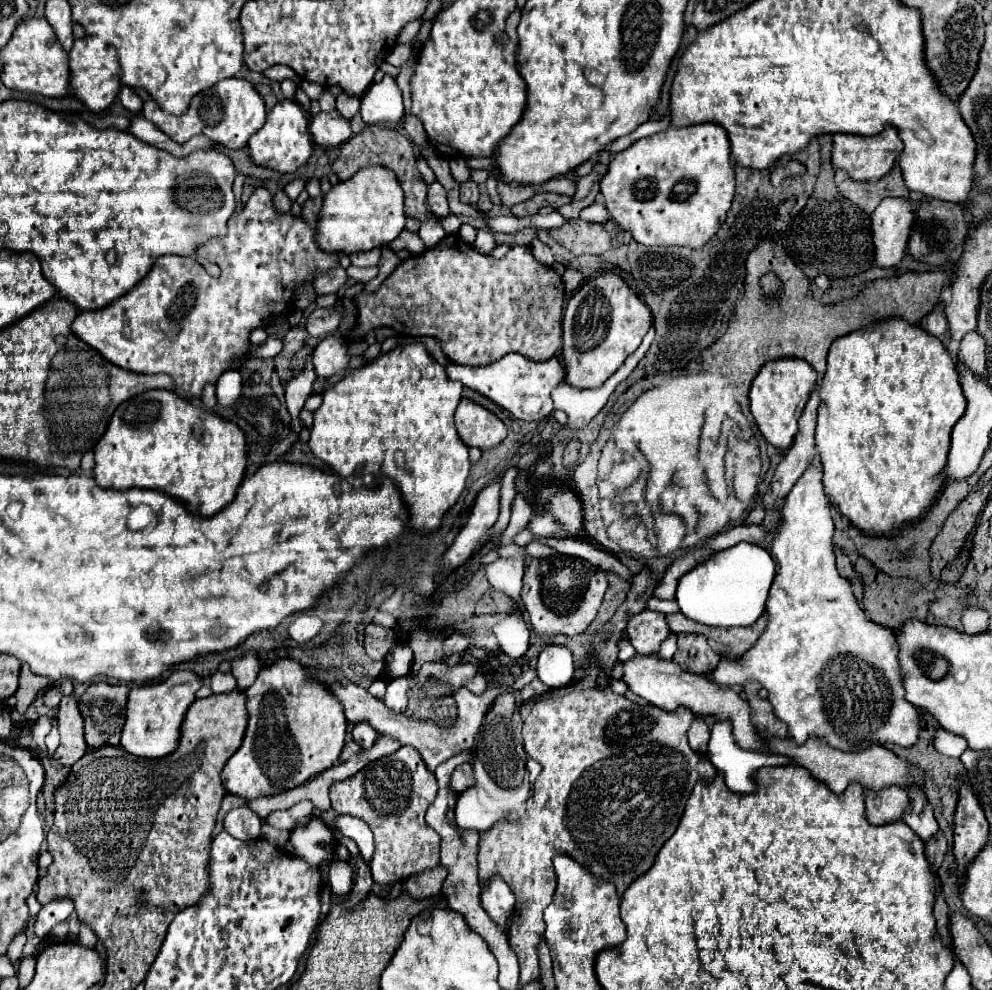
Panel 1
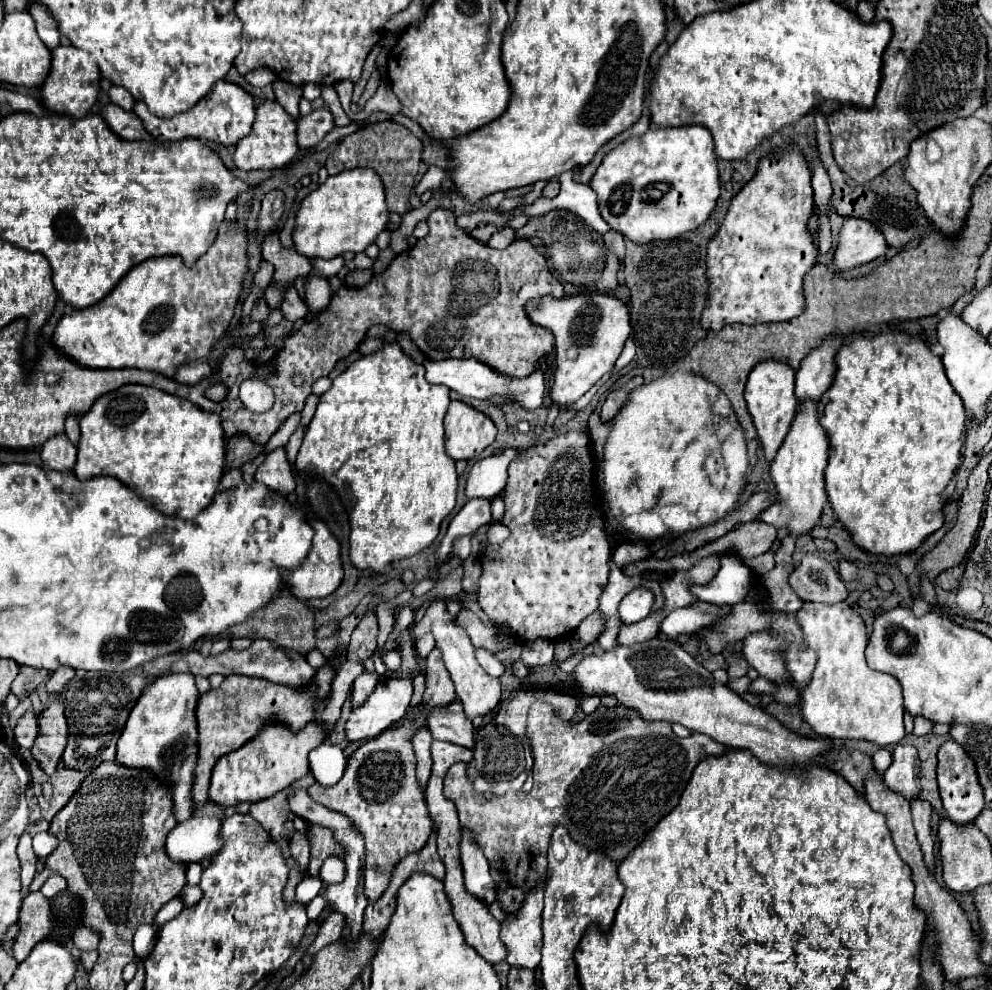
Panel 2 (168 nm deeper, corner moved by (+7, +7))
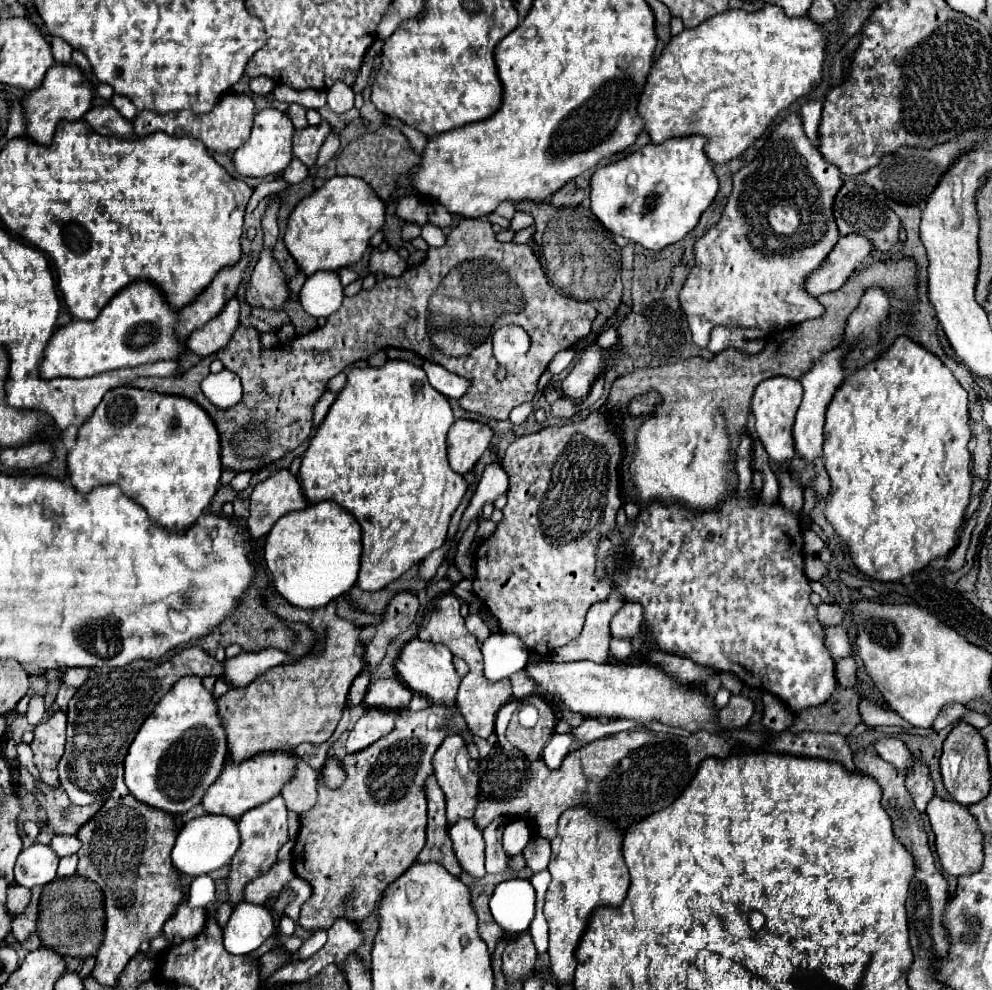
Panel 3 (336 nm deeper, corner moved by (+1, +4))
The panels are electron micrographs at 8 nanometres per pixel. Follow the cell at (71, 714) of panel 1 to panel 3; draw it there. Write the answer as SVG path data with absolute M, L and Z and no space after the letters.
M55 712L51 718L35 726L35 736L31 740L31 750L35 756L35 766L41 772L41 780L49 786L59 786L57 762L65 748L65 712Z

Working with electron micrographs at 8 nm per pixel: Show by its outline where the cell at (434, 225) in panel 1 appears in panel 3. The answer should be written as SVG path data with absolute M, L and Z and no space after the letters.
M425 224L421 236L423 236L423 240L425 240L429 246L435 246L435 248L443 246L445 240L447 240L447 238L445 238L445 232L443 232L441 228L433 226L433 224Z

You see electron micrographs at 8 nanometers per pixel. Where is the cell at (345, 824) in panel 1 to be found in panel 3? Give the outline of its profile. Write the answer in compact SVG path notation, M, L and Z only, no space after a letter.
M301 758L295 766L295 774L289 778L287 786L281 790L285 804L289 810L303 814L315 804L317 798L317 772L305 764Z

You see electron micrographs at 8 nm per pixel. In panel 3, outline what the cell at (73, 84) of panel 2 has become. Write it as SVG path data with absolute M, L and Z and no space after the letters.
M55 64L47 72L41 88L27 92L23 98L23 118L27 120L25 136L35 140L35 144L51 144L57 122L61 118L79 120L79 116L83 116L91 108L91 100L93 100L93 84L83 76L83 72L73 64L67 66Z

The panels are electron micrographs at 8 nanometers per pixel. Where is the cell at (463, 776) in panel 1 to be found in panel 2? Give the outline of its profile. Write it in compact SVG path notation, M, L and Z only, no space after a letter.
M535 701L535 703L529 707L529 713L527 713L527 739L529 739L529 743L531 743L533 759L535 759L535 763L533 763L533 779L535 779L535 783L533 783L533 789L531 789L529 793L515 793L515 795L509 795L509 793L507 793L507 795L495 797L495 799L483 797L481 793L477 793L477 791L473 789L473 783L467 779L467 765L465 765L463 761L449 767L449 771L447 771L447 775L445 775L443 793L445 793L447 799L451 799L451 801L457 805L461 825L473 833L475 843L481 847L481 851L483 851L485 857L489 859L491 867L493 867L495 871L499 871L499 873L505 873L505 875L507 875L507 883L509 883L511 887L521 889L521 891L525 893L525 899L523 899L519 911L513 913L513 915L507 915L507 919L501 923L501 941L503 941L503 943L507 945L507 949L509 949L507 963L509 963L511 967L535 969L535 967L539 965L539 959L541 959L539 951L541 951L541 945L543 945L541 909L543 909L543 893L545 893L545 883L547 883L547 879L543 877L543 875L545 875L545 869L547 869L547 845L549 845L549 839L551 839L551 833L555 831L555 827L557 827L557 825L563 825L563 827L569 831L569 835L573 837L573 841L585 845L589 851L603 853L605 857L609 857L613 863L619 865L629 853L633 853L633 849L635 849L639 843L643 843L643 839L647 837L647 833L649 833L667 813L671 813L671 811L677 807L679 797L681 797L685 785L689 783L691 773L693 773L693 769L697 767L697 763L703 761L703 759L709 757L709 755L721 755L721 753L725 751L725 747L723 747L721 743L713 741L711 737L701 735L701 733L691 735L691 737L687 737L687 739L681 739L681 737L677 737L677 735L673 733L669 721L641 721L641 717L637 717L637 713L633 713L633 709L625 709L623 705L617 705L617 707L613 707L613 709L609 709L609 707L597 707L597 711L591 713L591 721L589 721L589 719L583 719L583 721L577 723L577 721L567 721L567 719L563 719L561 715L557 715L555 709L553 709L547 701Z

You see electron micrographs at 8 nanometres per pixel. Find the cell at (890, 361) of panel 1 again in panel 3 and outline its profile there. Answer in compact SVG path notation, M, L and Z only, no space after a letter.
M897 338L895 344L885 352L885 356L869 362L865 368L859 368L847 376L845 384L835 392L827 408L823 454L825 454L825 468L831 478L831 492L825 504L825 518L835 528L839 538L847 544L851 560L855 562L859 572L881 582L901 582L903 576L927 568L931 560L945 558L957 546L957 532L963 524L965 510L971 498L971 484L973 484L971 470L969 470L971 452L967 448L967 442L971 438L969 426L971 420L967 412L967 392L961 388L961 384L953 378L951 370L935 354L931 354L929 350L925 350L923 346L915 344L909 338Z

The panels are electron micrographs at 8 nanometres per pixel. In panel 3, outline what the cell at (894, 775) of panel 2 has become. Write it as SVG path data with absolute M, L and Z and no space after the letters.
M877 738L873 742L875 752L895 768L907 772L907 768L913 764L913 754L907 750L907 746L899 738Z

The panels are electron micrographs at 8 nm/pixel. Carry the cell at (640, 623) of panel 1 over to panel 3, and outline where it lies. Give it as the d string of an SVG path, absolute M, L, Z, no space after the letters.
M611 640L611 656L617 662L625 662L631 656L631 644L629 644L629 640Z

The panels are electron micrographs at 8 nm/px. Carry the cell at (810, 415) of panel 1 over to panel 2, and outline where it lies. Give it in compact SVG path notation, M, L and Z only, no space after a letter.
M825 341L805 357L795 381L795 397L799 403L807 399L819 403L821 395L829 389L835 373L835 353L839 345L841 341Z

